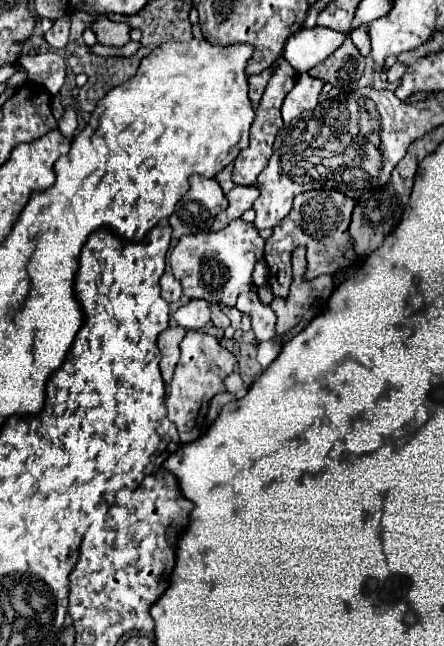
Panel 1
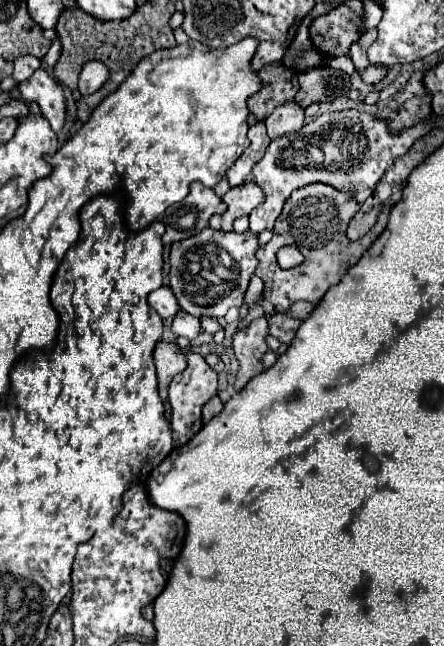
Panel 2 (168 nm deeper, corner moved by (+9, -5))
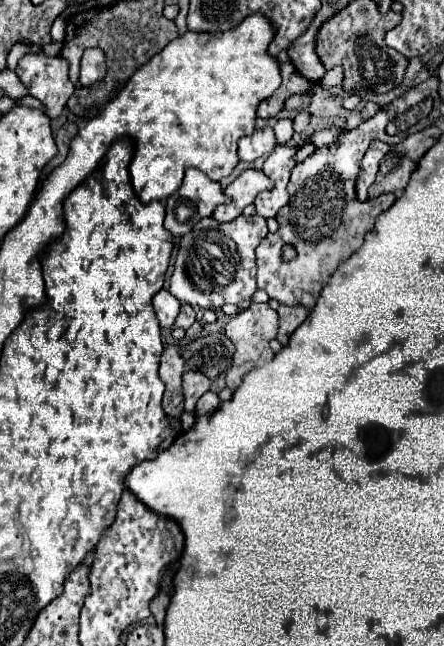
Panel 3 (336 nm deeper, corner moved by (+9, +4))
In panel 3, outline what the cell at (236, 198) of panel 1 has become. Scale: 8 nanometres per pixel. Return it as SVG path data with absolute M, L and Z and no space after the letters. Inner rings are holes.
M245 169L227 189L225 189L225 195L231 199L229 205L219 205L215 211L213 211L213 217L221 223L227 223L227 221L233 221L235 217L241 215L243 207L251 205L255 201L255 197L265 191L265 189L271 189L271 181L265 177L263 171L257 171L257 169Z

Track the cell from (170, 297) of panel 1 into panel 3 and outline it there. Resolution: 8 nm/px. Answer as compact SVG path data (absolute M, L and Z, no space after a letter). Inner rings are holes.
M161 289L153 297L153 307L155 307L155 313L157 313L157 319L159 319L161 327L169 327L171 329L177 313L179 313L181 303L167 289Z

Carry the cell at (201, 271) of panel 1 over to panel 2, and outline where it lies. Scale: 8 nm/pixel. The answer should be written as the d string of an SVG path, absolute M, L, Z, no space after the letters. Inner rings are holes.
M203 228L199 234L171 244L169 280L181 310L197 318L203 316L223 318L231 306L241 308L249 280L257 268L255 258L255 252L259 248L257 236L259 234L251 230L237 234Z

